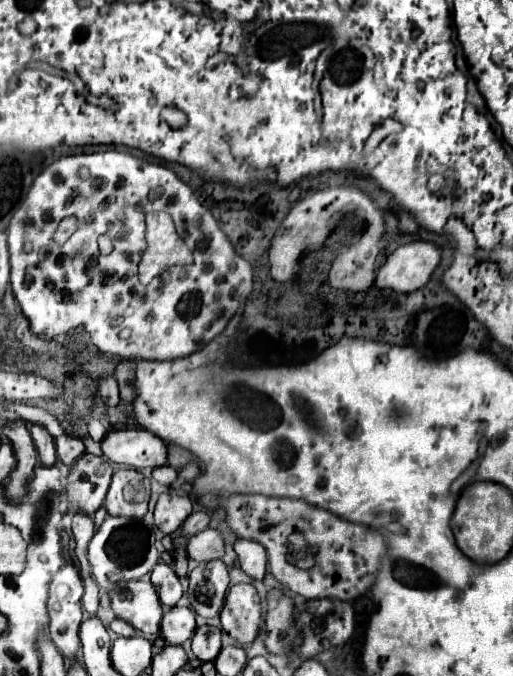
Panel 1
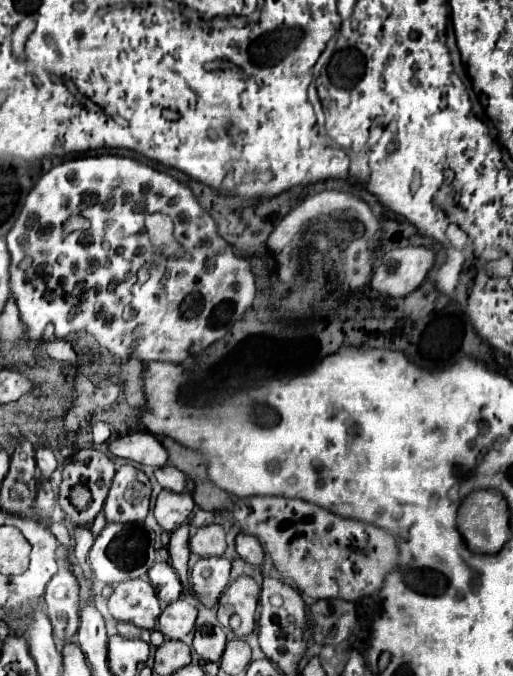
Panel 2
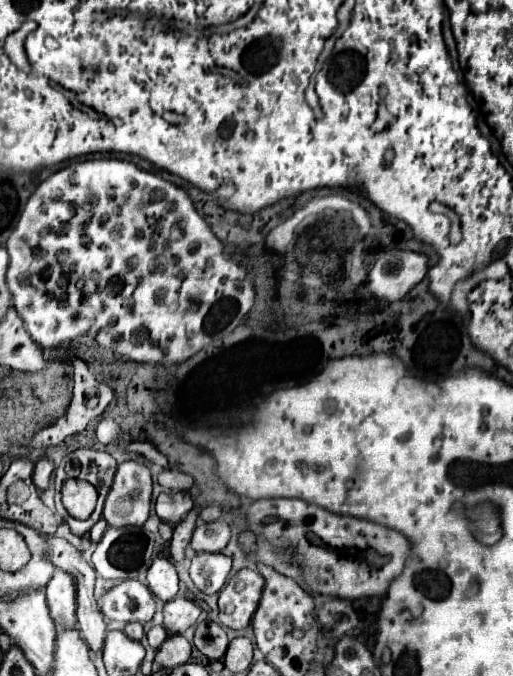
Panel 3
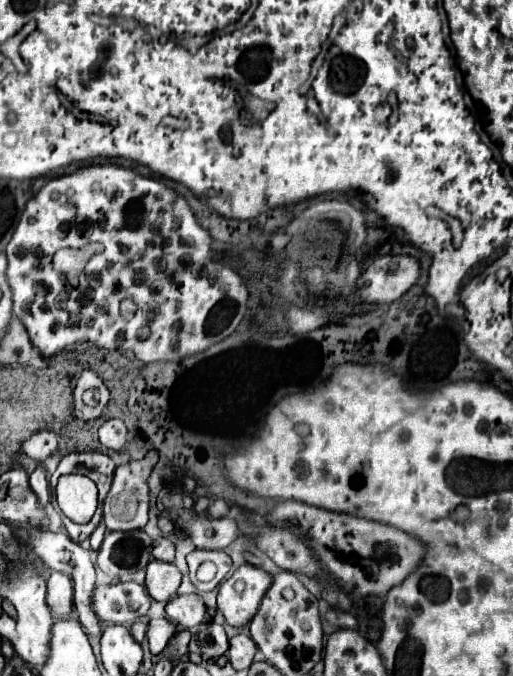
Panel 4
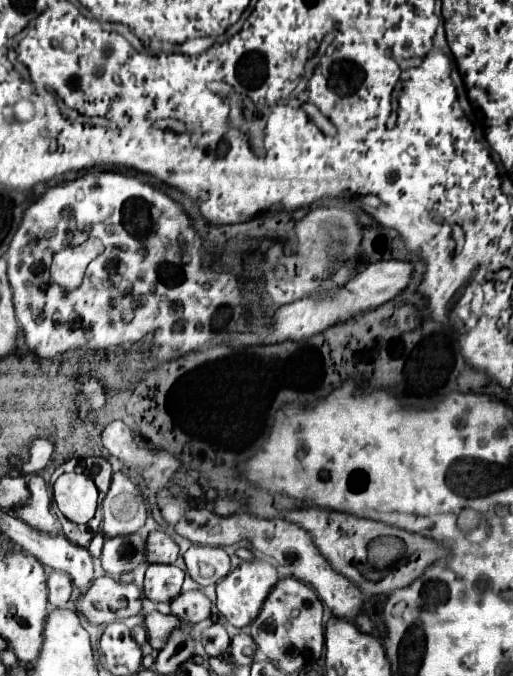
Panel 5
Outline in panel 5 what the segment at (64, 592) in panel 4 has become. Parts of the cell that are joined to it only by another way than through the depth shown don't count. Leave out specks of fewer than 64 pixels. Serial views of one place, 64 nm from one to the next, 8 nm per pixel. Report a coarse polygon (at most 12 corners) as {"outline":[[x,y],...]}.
{"outline":[[64,572],[48,574],[48,602],[64,608],[72,580]]}

